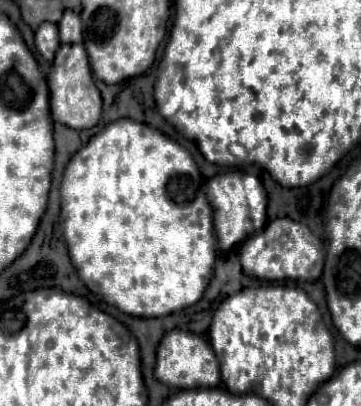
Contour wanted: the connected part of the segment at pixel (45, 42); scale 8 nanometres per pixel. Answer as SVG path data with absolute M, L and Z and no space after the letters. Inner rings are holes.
M43 22L39 30L35 32L35 46L39 54L47 60L53 62L53 56L59 48L59 36L57 36L57 24L53 22Z

